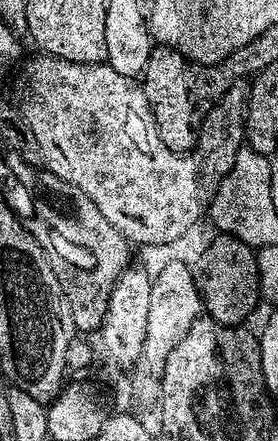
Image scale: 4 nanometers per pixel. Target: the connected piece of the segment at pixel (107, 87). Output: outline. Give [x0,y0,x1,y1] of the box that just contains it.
[17,53,249,246]

